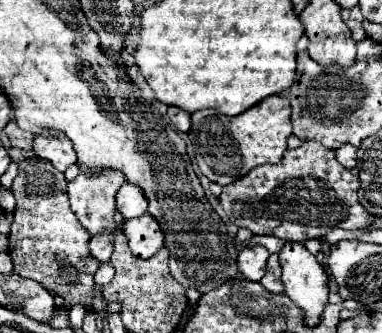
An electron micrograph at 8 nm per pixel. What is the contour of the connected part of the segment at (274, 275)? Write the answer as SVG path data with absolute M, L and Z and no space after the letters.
M272 253L268 257L268 265L266 265L266 273L264 277L260 279L260 283L264 285L264 289L268 289L270 293L282 293L284 287L282 287L282 281L280 281L280 265L278 265L278 255Z

